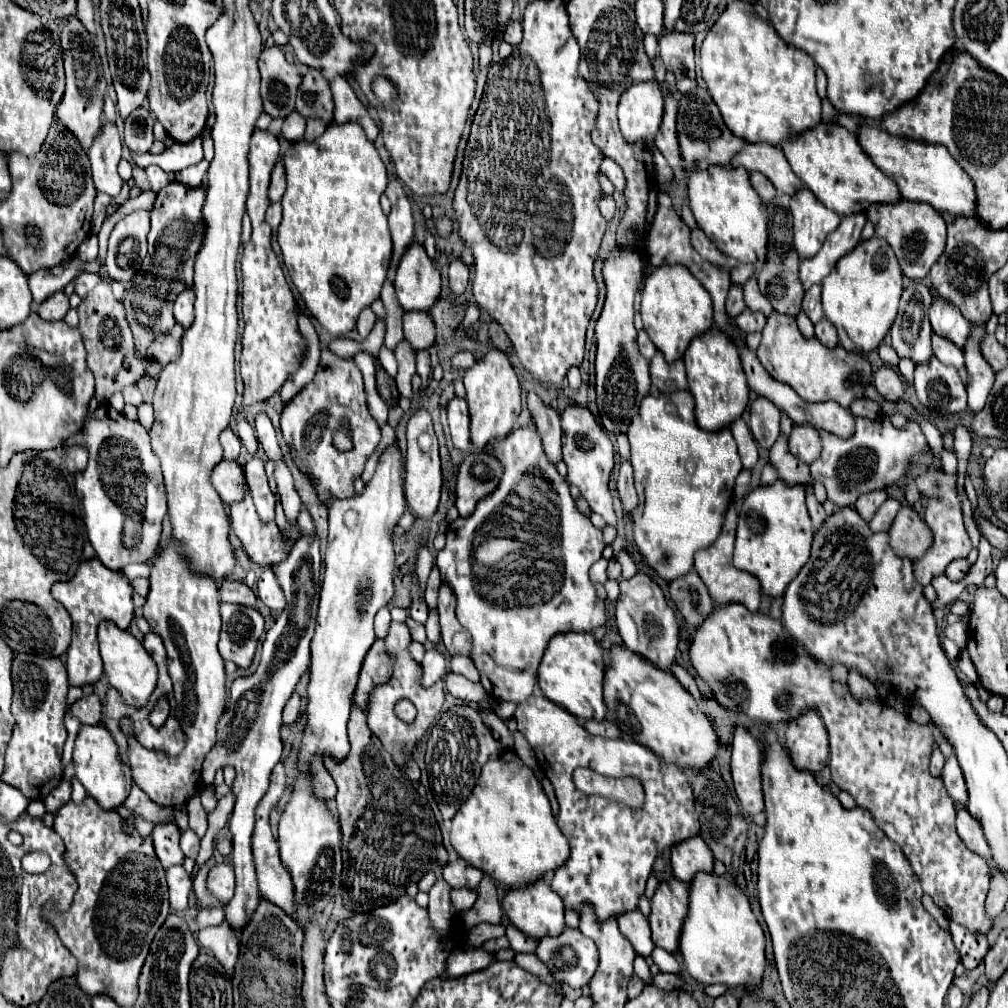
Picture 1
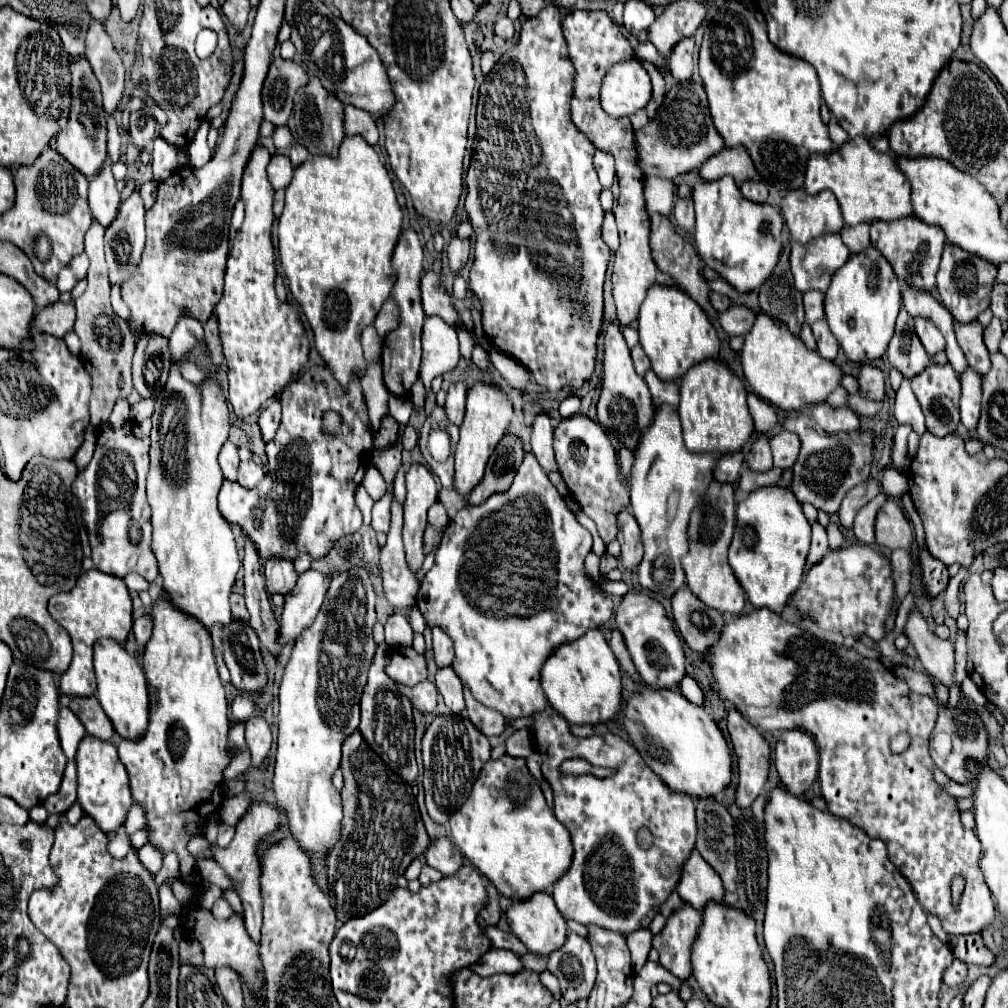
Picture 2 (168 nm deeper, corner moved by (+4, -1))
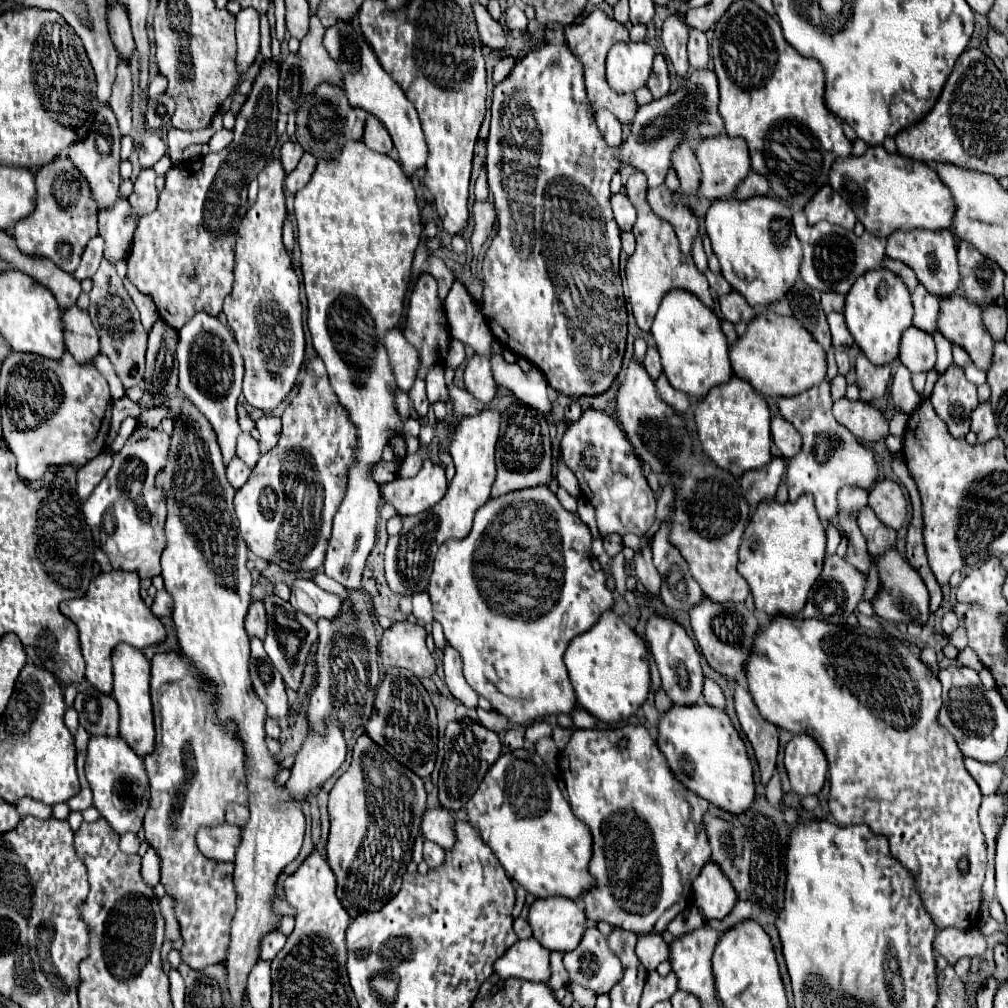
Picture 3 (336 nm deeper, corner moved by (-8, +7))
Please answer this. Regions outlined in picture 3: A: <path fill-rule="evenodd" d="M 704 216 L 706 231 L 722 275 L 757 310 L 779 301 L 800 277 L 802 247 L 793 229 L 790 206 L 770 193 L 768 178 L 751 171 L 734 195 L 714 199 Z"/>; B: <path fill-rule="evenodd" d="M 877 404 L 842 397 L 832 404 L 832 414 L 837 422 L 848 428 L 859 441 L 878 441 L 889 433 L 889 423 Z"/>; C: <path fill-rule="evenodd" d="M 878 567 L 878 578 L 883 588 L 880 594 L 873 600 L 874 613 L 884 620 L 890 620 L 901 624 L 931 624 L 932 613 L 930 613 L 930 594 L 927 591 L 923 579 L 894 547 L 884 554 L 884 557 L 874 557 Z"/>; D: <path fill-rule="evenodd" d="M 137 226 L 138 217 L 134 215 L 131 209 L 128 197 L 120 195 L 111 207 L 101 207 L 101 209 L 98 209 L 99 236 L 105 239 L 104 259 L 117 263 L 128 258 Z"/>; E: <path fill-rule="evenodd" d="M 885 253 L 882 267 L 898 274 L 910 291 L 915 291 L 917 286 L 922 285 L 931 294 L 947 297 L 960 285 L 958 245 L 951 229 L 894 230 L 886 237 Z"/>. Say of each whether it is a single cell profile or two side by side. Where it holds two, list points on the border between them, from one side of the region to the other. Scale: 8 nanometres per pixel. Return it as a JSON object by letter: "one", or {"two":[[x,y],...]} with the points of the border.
{"A":{"two":[[770,193],[751,195],[746,198],[734,195]]},"B":"one","C":"one","D":"one","E":{"two":[[886,257],[903,261],[913,271],[920,284]]}}

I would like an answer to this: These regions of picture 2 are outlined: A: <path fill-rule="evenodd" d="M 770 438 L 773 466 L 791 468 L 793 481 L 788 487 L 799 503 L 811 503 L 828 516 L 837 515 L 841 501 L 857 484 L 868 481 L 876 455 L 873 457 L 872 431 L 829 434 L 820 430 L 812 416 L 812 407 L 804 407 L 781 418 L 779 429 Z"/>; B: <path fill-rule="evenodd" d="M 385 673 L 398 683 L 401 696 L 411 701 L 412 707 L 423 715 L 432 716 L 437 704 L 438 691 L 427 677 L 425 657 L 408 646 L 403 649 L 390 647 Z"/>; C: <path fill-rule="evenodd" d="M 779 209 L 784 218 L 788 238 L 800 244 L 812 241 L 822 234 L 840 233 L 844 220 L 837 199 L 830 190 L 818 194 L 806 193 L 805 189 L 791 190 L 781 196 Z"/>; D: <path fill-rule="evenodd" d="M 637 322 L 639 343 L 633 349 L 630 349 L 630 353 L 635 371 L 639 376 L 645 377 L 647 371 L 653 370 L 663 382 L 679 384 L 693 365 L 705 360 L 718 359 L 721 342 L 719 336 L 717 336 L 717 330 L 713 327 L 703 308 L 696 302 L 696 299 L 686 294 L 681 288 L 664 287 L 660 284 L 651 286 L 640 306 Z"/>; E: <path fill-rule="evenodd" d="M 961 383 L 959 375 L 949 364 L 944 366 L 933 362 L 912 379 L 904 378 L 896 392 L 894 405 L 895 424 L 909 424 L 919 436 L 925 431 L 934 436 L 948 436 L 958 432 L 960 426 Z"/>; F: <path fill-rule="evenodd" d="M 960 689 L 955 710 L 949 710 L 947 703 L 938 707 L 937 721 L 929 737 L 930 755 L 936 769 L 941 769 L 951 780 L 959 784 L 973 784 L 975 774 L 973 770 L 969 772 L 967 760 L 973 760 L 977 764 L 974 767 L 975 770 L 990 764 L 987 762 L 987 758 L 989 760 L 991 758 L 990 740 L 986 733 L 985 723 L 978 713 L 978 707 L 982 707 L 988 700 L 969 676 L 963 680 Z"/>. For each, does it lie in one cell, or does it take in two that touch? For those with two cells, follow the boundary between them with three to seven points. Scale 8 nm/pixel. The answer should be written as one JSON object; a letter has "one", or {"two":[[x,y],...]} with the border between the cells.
{"A":{"two":[[779,428],[792,431],[800,441],[798,454],[792,464],[792,468]]},"B":{"two":[[427,681],[420,681],[411,687],[399,685]]},"C":"one","D":{"two":[[639,342],[644,354],[648,358],[650,369]]},"E":{"two":[[910,379],[910,386],[923,414],[924,426],[927,430]]},"F":"one"}

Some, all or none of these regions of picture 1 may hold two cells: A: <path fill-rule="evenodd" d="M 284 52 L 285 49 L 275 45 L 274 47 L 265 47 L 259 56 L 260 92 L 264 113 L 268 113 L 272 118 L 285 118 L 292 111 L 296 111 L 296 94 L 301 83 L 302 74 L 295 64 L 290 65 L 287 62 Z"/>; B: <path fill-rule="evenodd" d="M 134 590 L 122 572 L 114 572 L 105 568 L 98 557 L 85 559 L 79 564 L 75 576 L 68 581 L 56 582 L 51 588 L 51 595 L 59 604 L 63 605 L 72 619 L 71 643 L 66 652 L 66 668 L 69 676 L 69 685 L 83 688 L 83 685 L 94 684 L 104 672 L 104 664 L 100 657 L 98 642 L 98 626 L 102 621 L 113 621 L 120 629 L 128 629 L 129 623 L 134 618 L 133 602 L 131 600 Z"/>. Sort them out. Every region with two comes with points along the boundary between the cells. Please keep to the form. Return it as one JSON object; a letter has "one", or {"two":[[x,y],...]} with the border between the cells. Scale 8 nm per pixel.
{"A":"one","B":"one"}

